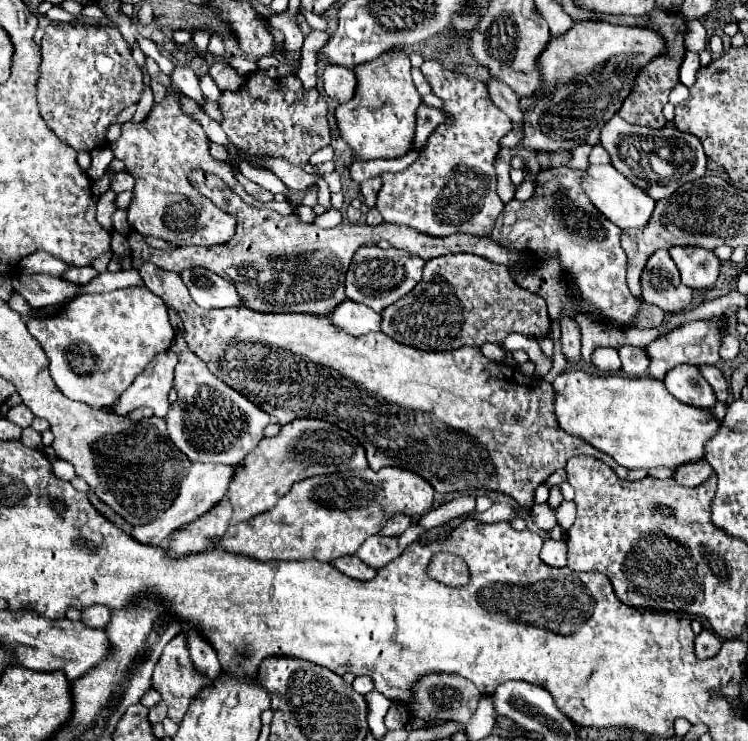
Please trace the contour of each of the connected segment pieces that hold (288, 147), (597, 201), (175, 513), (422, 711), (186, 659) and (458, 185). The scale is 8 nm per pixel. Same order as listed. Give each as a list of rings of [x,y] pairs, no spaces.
[[[265,71],[247,75],[247,83],[239,91],[223,91],[219,111],[223,113],[221,129],[241,155],[257,167],[257,161],[281,157],[291,165],[305,165],[309,157],[331,143],[327,121],[327,101],[317,89],[305,89],[297,75],[271,79]]]
[[[589,165],[583,189],[593,201],[593,205],[597,205],[597,209],[623,231],[645,227],[655,209],[655,201],[643,189],[639,189],[635,183],[623,177],[613,165]]]
[[[193,463],[189,475],[185,477],[185,481],[181,483],[181,491],[175,499],[175,503],[155,521],[147,523],[147,525],[137,525],[131,531],[131,537],[135,537],[137,541],[145,543],[145,545],[161,545],[161,541],[179,525],[191,523],[197,517],[201,517],[203,513],[207,513],[213,505],[217,505],[223,495],[227,493],[231,479],[235,475],[235,467],[233,465],[219,465],[219,463]]]
[[[427,673],[423,675],[415,687],[411,687],[411,701],[407,703],[411,715],[415,719],[423,721],[457,721],[457,723],[467,723],[471,713],[477,707],[481,693],[477,687],[461,677],[461,675],[447,675],[447,673]]]
[[[179,633],[173,641],[167,643],[167,647],[163,649],[163,655],[161,655],[161,659],[159,659],[159,663],[155,665],[155,671],[153,671],[153,689],[157,689],[161,693],[165,705],[169,707],[167,717],[173,719],[175,723],[181,723],[185,711],[195,701],[195,697],[211,685],[213,685],[213,681],[209,677],[197,673],[195,665],[191,663],[189,651],[187,651],[187,637],[185,637],[185,633]]]
[[[425,61],[421,65],[423,75],[431,83],[431,89],[437,97],[445,101],[443,111],[447,111],[447,123],[439,125],[427,139],[419,159],[401,173],[383,173],[383,187],[377,195],[377,209],[385,223],[409,225],[419,233],[431,237],[449,237],[455,233],[469,233],[469,235],[485,235],[493,229],[493,221],[503,211],[505,203],[497,195],[497,175],[495,175],[495,157],[499,153],[501,137],[513,129],[513,121],[491,101],[489,89],[483,81],[455,73],[439,65],[437,61]]]

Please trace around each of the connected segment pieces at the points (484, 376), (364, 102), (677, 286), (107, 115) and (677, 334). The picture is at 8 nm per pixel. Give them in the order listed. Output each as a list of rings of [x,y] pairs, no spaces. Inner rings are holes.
[[[161,271],[161,297],[163,301],[167,301],[167,305],[173,305],[179,313],[181,313],[181,319],[183,319],[183,325],[185,325],[185,341],[189,343],[189,349],[195,349],[195,355],[201,357],[201,361],[207,363],[207,367],[213,371],[215,377],[219,377],[221,381],[225,381],[229,387],[233,387],[235,391],[243,393],[245,397],[249,397],[249,401],[253,401],[257,407],[261,407],[265,413],[269,415],[275,415],[277,421],[281,425],[293,421],[295,417],[313,417],[313,419],[325,419],[329,423],[335,423],[337,427],[341,429],[347,429],[349,433],[353,433],[361,445],[367,449],[367,461],[369,461],[369,467],[373,471],[379,471],[387,465],[395,465],[395,467],[405,467],[405,469],[411,469],[411,471],[417,471],[423,479],[427,479],[435,491],[439,493],[453,493],[453,491],[473,491],[473,489],[487,489],[487,491],[501,491],[509,497],[513,497],[523,509],[531,511],[533,509],[533,495],[535,495],[535,489],[537,485],[541,485],[551,473],[555,473],[557,469],[563,469],[567,459],[571,455],[593,455],[593,457],[599,457],[600,461],[609,465],[621,479],[643,479],[647,475],[647,471],[631,471],[621,465],[618,465],[616,461],[609,455],[593,449],[589,443],[585,443],[581,437],[575,437],[567,431],[563,431],[555,419],[555,391],[553,391],[553,385],[547,383],[547,381],[541,381],[541,379],[535,379],[535,377],[525,377],[523,373],[519,373],[515,367],[509,367],[509,365],[503,365],[503,363],[495,363],[491,359],[487,359],[479,347],[461,347],[461,349],[455,349],[455,351],[445,351],[445,353],[439,353],[439,351],[419,351],[415,347],[409,347],[409,345],[401,345],[397,343],[395,339],[387,337],[385,333],[369,333],[369,335],[363,335],[363,337],[353,337],[345,331],[339,331],[337,327],[331,325],[331,321],[325,317],[325,315],[299,315],[299,313],[259,313],[259,311],[253,311],[253,309],[247,309],[247,307],[241,307],[241,309],[201,309],[191,297],[189,297],[189,291],[185,287],[185,283],[181,281],[181,277],[177,273],[165,273]],[[493,367],[499,367],[497,369],[497,375],[491,375],[487,371],[493,371]],[[503,373],[515,373],[513,379],[505,379]]]
[[[389,51],[367,65],[357,65],[357,89],[349,103],[337,107],[337,127],[343,141],[351,147],[357,161],[397,159],[413,149],[415,111],[423,103],[411,79],[407,53]]]
[[[657,251],[649,257],[641,275],[641,297],[645,303],[661,307],[665,313],[681,311],[691,303],[693,291],[679,279],[679,271],[667,251]]]
[[[51,23],[45,27],[45,37],[41,41],[43,63],[39,77],[37,101],[41,117],[47,127],[75,151],[93,151],[97,147],[109,145],[107,129],[119,117],[119,113],[137,103],[143,93],[143,73],[131,57],[131,49],[121,37],[121,31],[111,25],[89,25],[85,35],[85,25],[81,23]]]
[[[691,321],[685,323],[667,335],[661,335],[653,343],[645,347],[649,353],[649,369],[647,373],[655,379],[663,379],[667,369],[679,363],[697,363],[697,365],[715,365],[719,361],[719,347],[721,347],[721,329],[717,329],[717,321]]]

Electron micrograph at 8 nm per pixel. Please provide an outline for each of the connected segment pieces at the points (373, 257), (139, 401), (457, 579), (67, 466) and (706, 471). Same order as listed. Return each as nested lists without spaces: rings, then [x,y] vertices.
[[[365,245],[365,247],[357,249],[357,253],[353,255],[351,265],[347,269],[347,279],[345,279],[347,297],[357,303],[369,305],[373,311],[381,313],[385,307],[393,305],[403,295],[407,295],[421,281],[423,265],[425,265],[425,261],[421,257],[401,253],[395,247],[381,249],[377,245]]]
[[[171,351],[157,353],[147,367],[137,375],[133,385],[119,397],[113,411],[117,415],[127,415],[135,407],[151,407],[155,415],[166,417],[169,411],[167,395],[173,387],[173,369],[177,365],[177,355]]]
[[[437,553],[429,561],[429,577],[449,587],[463,587],[469,583],[469,569],[461,557],[453,553]]]
[[[55,461],[53,465],[53,473],[59,477],[59,479],[65,479],[65,481],[71,481],[73,477],[75,477],[75,469],[73,469],[73,465],[71,463],[67,463],[67,461]]]
[[[701,459],[695,463],[685,463],[679,469],[675,469],[673,479],[683,487],[697,487],[703,481],[707,481],[709,475],[713,477],[713,467],[705,459]]]

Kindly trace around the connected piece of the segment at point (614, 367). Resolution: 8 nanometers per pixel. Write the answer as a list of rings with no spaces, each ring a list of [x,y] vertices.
[[[600,347],[593,353],[591,359],[601,373],[617,373],[621,369],[619,353],[613,347]]]

